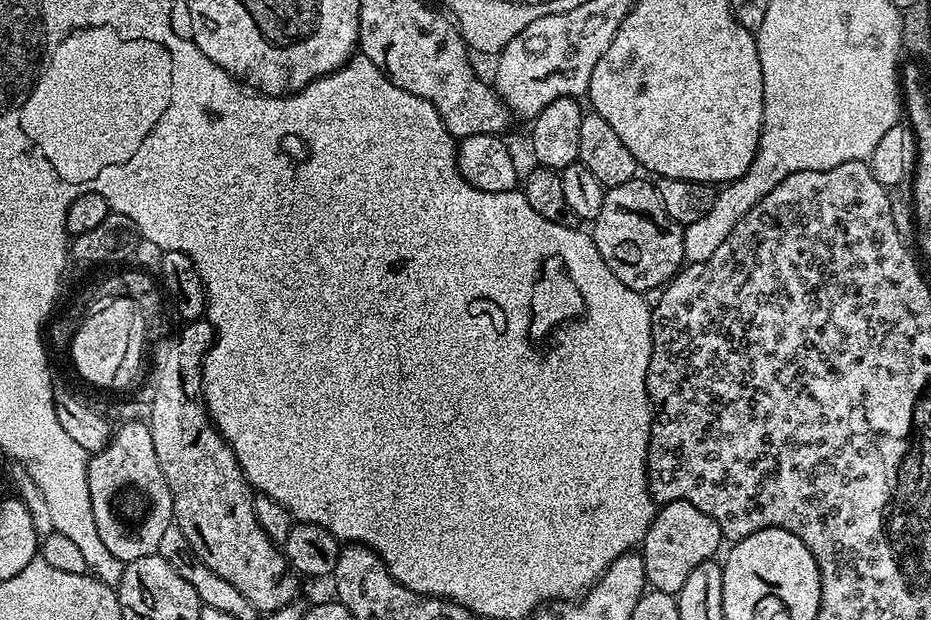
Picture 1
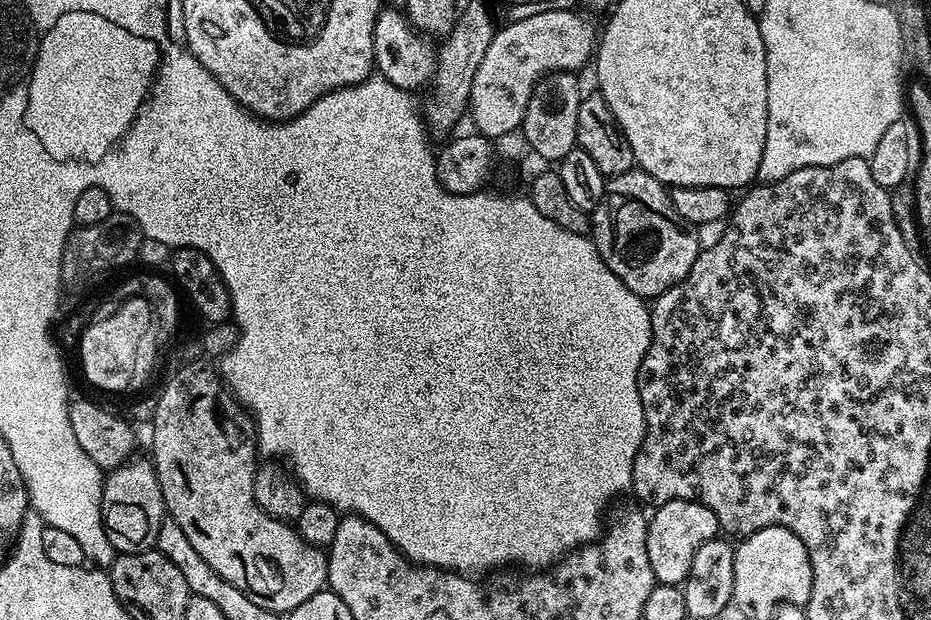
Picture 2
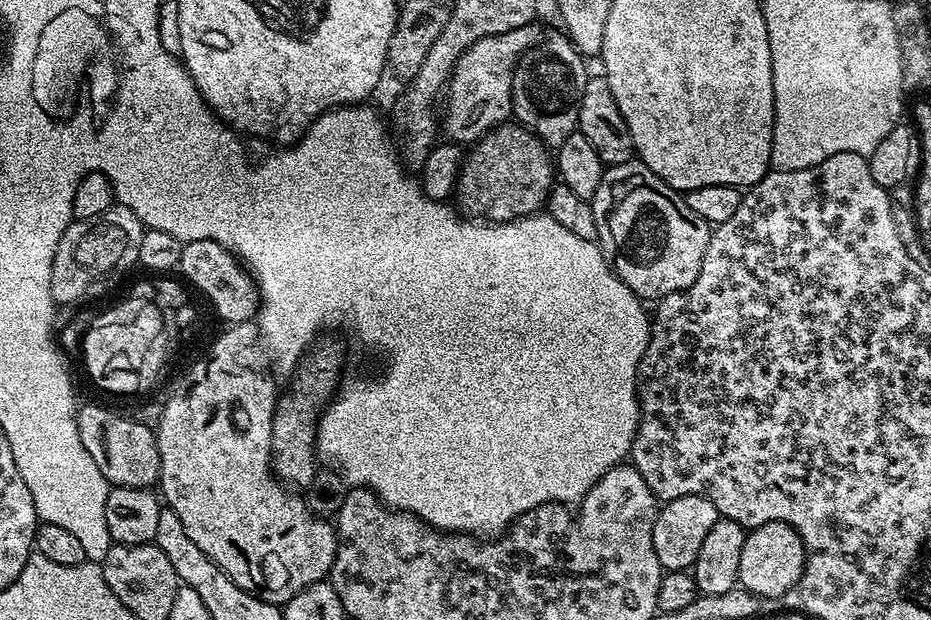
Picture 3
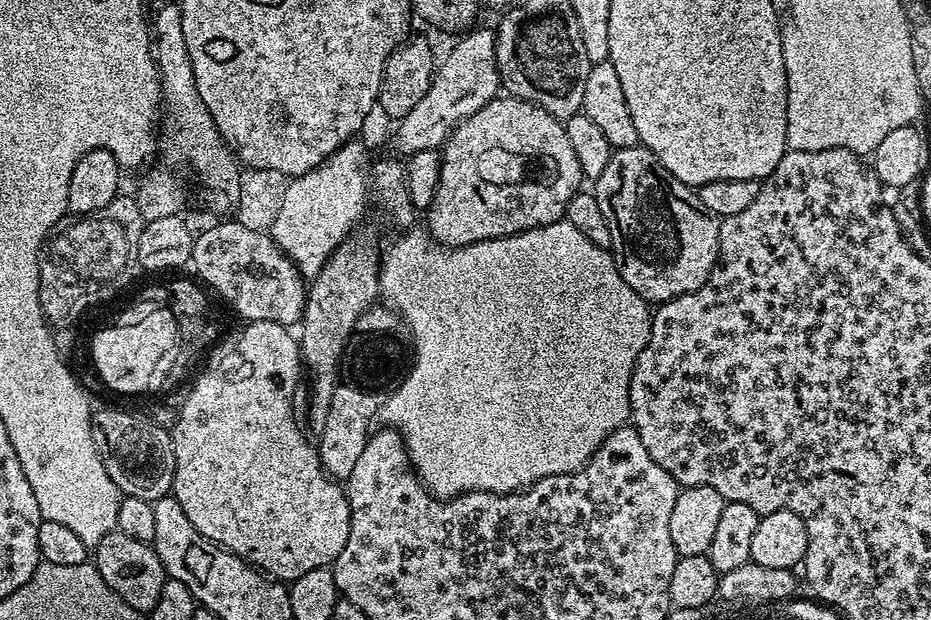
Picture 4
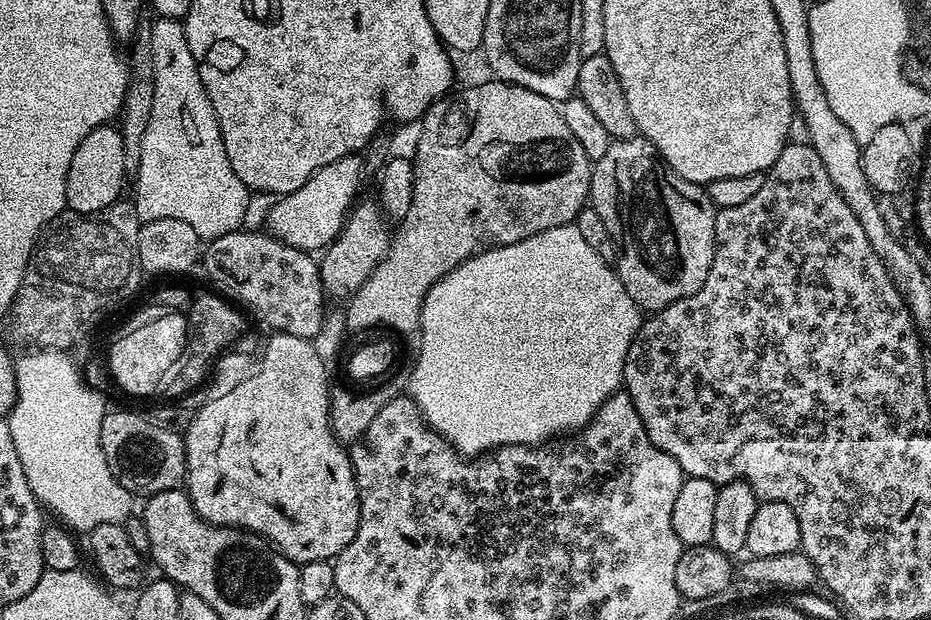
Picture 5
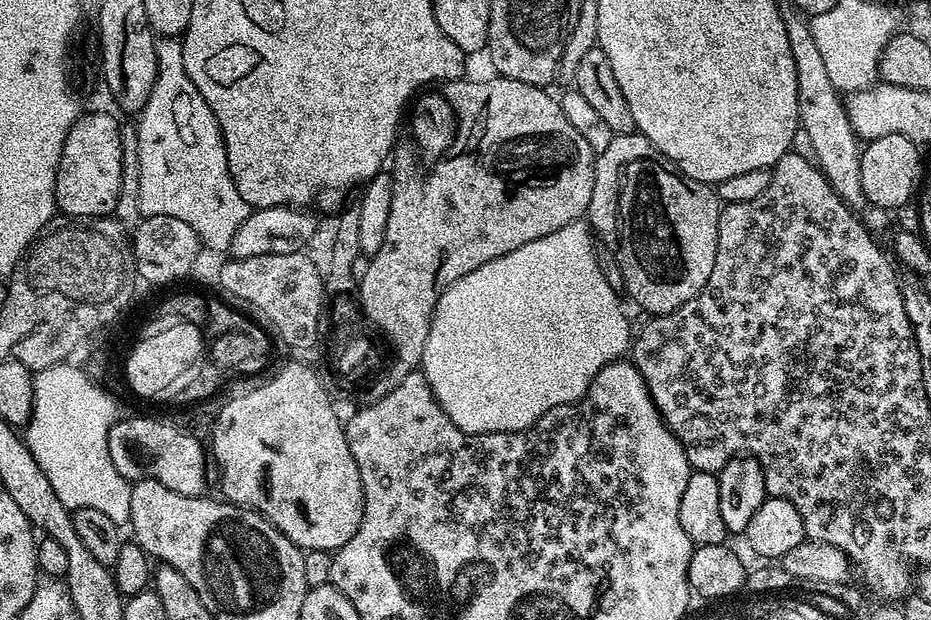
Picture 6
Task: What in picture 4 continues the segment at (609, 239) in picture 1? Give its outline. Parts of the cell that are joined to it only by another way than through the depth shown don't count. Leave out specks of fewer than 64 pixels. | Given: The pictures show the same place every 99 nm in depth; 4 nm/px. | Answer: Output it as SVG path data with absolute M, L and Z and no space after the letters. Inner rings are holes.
M617 148L606 170L594 181L594 195L602 217L609 224L612 258L622 274L622 282L646 301L659 306L682 294L696 292L710 278L720 249L720 220L702 206L689 185L674 178L654 158L648 148Z

